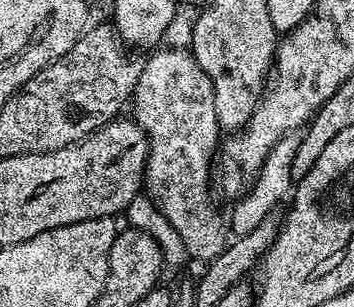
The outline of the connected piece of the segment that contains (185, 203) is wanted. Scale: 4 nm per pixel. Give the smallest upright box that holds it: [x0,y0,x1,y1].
[132,49,228,264]

